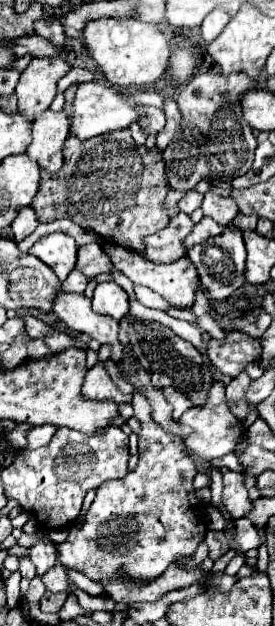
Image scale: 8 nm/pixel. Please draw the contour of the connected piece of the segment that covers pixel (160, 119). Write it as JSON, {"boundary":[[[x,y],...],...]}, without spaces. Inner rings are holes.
{"boundary":[[[142,106],[142,110],[138,110],[142,114],[142,118],[138,120],[138,124],[144,128],[146,134],[150,132],[160,132],[164,128],[164,112],[162,108],[152,108],[152,106]]]}

